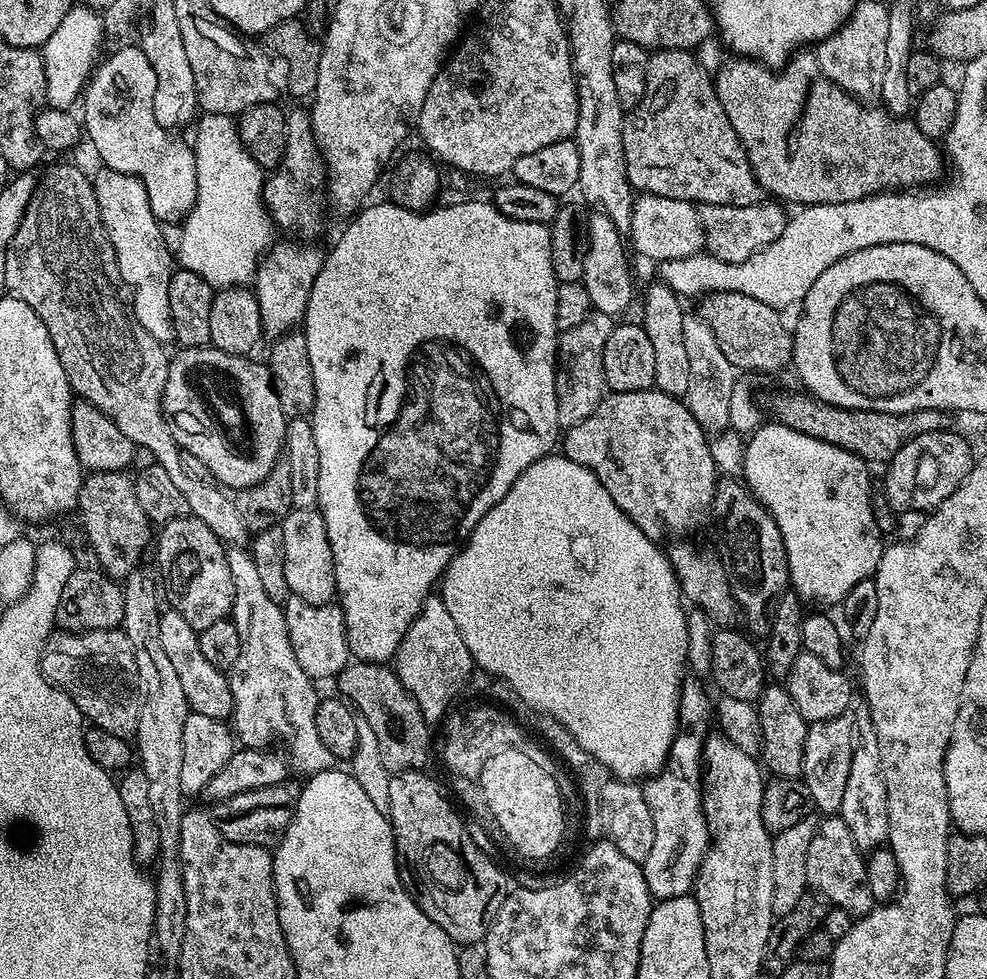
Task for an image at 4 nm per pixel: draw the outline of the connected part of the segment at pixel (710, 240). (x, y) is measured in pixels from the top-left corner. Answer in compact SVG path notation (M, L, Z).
M757 202L745 208L725 204L699 205L701 228L704 231L703 247L707 255L718 258L723 264L741 264L746 262L746 258L770 246L770 242L780 237L786 223L786 216L775 208L775 203L772 204Z

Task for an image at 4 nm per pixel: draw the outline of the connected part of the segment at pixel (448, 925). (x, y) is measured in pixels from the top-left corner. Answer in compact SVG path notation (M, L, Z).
M420 770L397 772L390 778L390 806L387 810L388 823L392 826L392 837L396 843L396 863L400 865L400 878L416 883L416 904L451 938L457 946L479 944L488 934L488 927L496 919L498 910L509 894L510 883L504 872L472 841L466 825L460 821L452 804L440 793L440 788Z

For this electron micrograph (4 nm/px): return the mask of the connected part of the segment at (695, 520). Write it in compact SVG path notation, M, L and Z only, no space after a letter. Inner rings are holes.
M655 387L637 392L609 391L604 400L578 426L562 436L563 455L596 473L614 502L643 532L657 534L664 524L672 532L692 532L712 507L718 473L710 454L710 440L683 399L657 392Z

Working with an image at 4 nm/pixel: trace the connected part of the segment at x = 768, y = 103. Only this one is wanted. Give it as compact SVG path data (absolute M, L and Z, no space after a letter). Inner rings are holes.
M797 51L792 59L779 71L757 64L755 60L732 58L732 61L720 73L715 73L714 83L718 94L718 102L722 102L722 110L726 110L726 118L730 118L730 126L734 126L734 130L738 134L738 138L744 147L744 154L748 158L748 163L752 165L752 173L756 175L756 183L760 185L765 193L769 192L770 195L777 196L777 198L772 197L777 201L789 200L790 203L796 204L795 206L837 204L838 202L864 200L868 196L875 196L885 190L920 190L925 186L935 185L939 181L936 179L944 172L944 164L946 168L946 156L941 145L937 141L926 138L926 134L922 134L922 130L918 130L915 119L897 118L895 115L889 115L880 106L877 106L877 108L863 108L860 105L863 103L857 97L849 96L847 92L835 87L823 76L814 75L814 56L811 51Z

